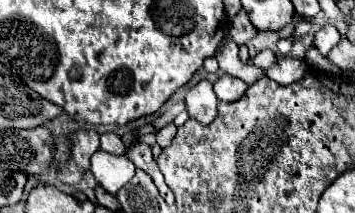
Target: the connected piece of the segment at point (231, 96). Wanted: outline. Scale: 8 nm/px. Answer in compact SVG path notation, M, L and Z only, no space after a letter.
M223 76L215 82L215 94L219 98L219 102L237 102L237 98L241 98L241 94L245 94L249 86L233 76Z

